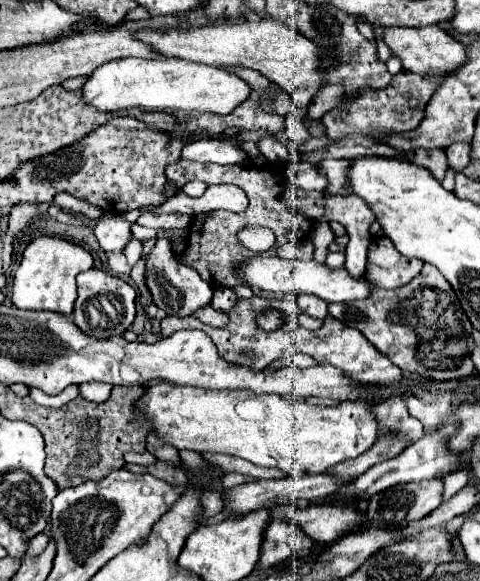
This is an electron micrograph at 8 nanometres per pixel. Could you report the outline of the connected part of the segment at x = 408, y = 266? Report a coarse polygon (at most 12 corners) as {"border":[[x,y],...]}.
{"border":[[388,237],[372,239],[366,275],[382,289],[410,283],[422,261]]}

